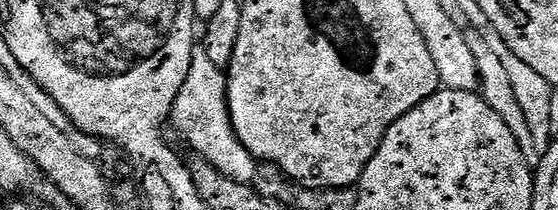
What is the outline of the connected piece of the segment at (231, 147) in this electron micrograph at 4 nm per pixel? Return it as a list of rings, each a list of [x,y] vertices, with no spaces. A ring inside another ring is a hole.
[[[205,47],[194,50],[192,63],[188,67],[188,79],[184,79],[180,95],[176,95],[174,110],[170,112],[170,121],[178,128],[179,135],[198,152],[195,154],[199,158],[212,163],[230,179],[236,179],[245,185],[253,182],[260,162],[248,152],[232,127],[226,98],[226,73],[218,69],[216,63],[212,63]]]

